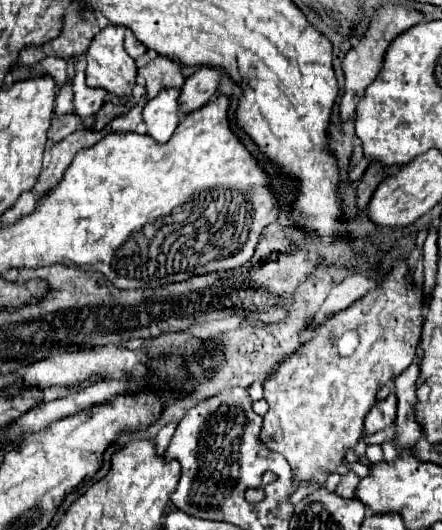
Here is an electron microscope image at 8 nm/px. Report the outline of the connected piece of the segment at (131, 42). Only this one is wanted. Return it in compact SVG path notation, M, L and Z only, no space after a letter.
M131 30L125 32L125 50L127 50L127 54L133 56L133 58L139 58L139 56L143 56L143 54L147 52L147 48L133 36Z

